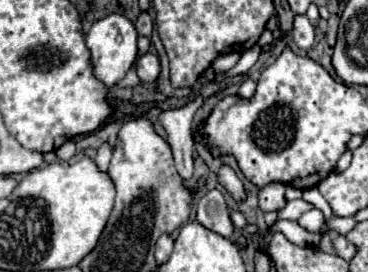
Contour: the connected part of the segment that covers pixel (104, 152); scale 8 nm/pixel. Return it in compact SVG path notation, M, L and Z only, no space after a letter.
M102 144L100 150L98 150L98 156L96 156L96 166L100 168L100 172L106 172L108 170L108 164L110 164L110 158L112 158L112 148L108 144Z

